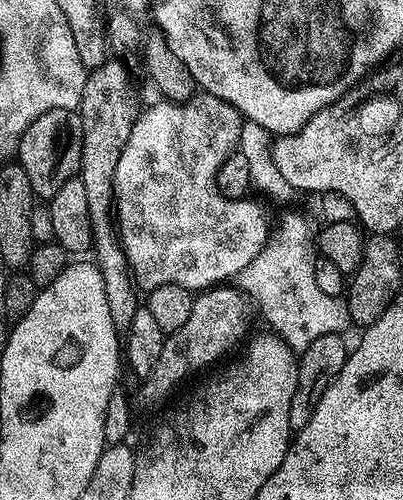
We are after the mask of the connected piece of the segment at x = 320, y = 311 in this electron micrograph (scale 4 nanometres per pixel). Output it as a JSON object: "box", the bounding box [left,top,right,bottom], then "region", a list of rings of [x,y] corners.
{"box":[236,231,351,353],"region":[[[270,231],[253,263],[236,276],[236,287],[253,306],[255,303],[262,310],[263,317],[286,344],[295,353],[301,353],[316,341],[316,337],[342,335],[351,321],[345,298],[323,293],[316,285],[316,273],[310,275],[310,251],[298,251],[298,243],[315,244],[315,237],[289,236],[290,239],[282,239],[282,243],[290,243],[290,251],[286,251],[286,247],[278,243],[278,235]]]}

